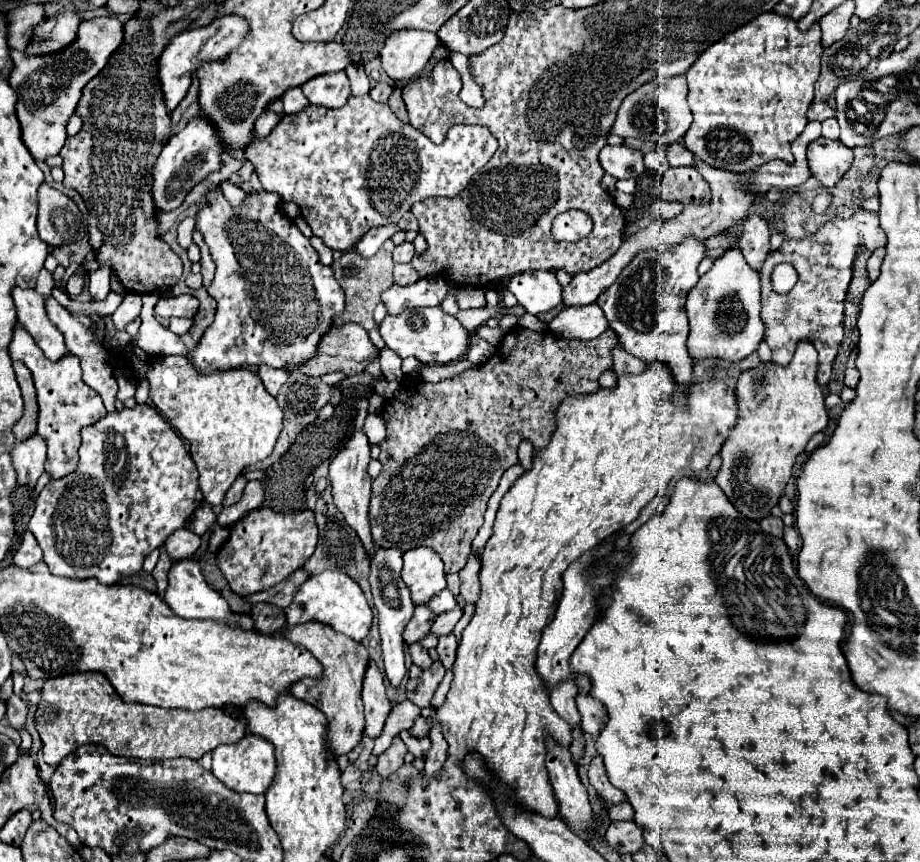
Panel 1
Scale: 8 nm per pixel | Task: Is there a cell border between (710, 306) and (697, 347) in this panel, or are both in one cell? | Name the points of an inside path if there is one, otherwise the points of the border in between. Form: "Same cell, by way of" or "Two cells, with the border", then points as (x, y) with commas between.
Same cell, by way of (704, 327)

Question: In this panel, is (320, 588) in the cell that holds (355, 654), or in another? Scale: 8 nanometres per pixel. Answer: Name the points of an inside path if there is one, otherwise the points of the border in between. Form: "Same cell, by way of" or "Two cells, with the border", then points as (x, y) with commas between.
Two cells, with the border (285, 628), (315, 621), (329, 625), (338, 633), (343, 633), (354, 641), (362, 642)

